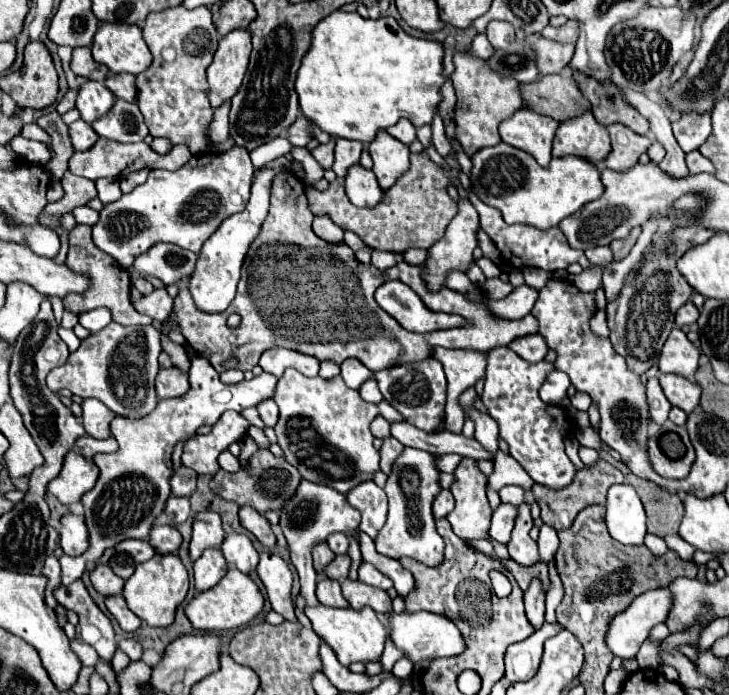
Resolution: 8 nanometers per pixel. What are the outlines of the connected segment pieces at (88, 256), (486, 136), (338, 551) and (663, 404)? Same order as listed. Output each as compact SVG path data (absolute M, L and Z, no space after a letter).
M75 225L69 231L69 253L67 253L67 267L79 275L87 275L89 277L89 289L83 293L69 293L63 299L65 311L71 311L75 315L81 315L85 311L97 309L97 307L105 307L111 311L111 317L115 323L121 325L139 325L139 323L151 323L151 317L141 315L133 309L133 303L129 299L129 291L131 291L131 275L125 267L121 267L117 261L113 261L113 257L109 257L107 253L103 253L101 249L97 249L97 245L91 239L91 227L85 225Z
M455 53L455 71L451 75L457 107L455 107L455 123L457 123L457 139L465 153L471 157L481 147L491 147L501 141L497 127L503 119L509 119L515 111L527 107L519 91L519 81L513 77L505 77L495 73L483 59L471 53Z
M335 533L333 537L329 537L327 545L331 547L331 551L333 551L335 555L345 555L347 549L349 549L349 539L347 539L345 535L341 535L341 533Z
M653 377L647 381L647 401L649 401L649 413L651 421L657 425L663 425L667 421L667 415L671 411L671 403L663 395L663 389L659 387L659 381Z

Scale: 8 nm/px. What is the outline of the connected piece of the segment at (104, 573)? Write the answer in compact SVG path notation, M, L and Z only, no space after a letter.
M99 563L95 571L91 571L91 583L103 597L109 597L109 595L119 595L125 581L119 575L115 575L109 565Z

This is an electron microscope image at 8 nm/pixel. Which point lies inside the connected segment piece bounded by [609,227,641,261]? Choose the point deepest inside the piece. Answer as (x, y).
(620, 247)

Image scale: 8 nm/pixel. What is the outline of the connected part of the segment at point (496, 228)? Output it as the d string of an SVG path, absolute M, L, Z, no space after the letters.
M462 171L459 172L459 180L467 195L469 195L469 201L473 203L473 207L479 213L481 229L491 237L491 241L495 243L503 259L513 262L515 269L537 267L537 269L543 269L543 271L557 271L557 269L567 269L571 263L579 263L585 269L591 265L583 251L575 251L575 249L569 247L569 243L565 241L565 235L561 233L559 227L551 227L547 231L541 231L541 229L531 227L531 225L507 225L505 221L501 221L501 213L497 213L497 209L485 205L483 201L477 201L477 197L473 197L469 178Z

